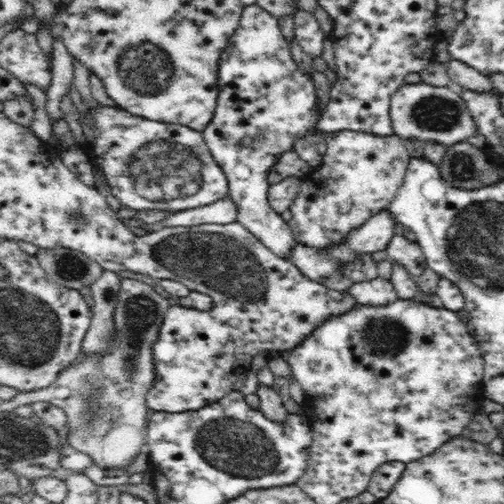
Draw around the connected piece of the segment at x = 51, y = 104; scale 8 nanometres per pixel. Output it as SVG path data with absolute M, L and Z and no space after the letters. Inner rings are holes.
M56 37L53 39L50 54L51 85L46 91L47 111L49 119L56 122L63 119L64 114L59 111L63 96L70 93L74 79L74 57L66 49L64 41Z

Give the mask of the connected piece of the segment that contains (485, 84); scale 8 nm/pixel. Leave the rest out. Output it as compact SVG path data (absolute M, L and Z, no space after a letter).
M450 60L447 62L447 71L451 79L452 87L458 90L474 90L485 94L494 94L494 85L489 77L478 72L478 70L460 62Z

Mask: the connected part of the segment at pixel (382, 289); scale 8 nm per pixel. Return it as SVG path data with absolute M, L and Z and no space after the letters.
M380 276L369 281L354 283L344 291L352 295L358 304L364 306L386 306L399 299L390 280Z

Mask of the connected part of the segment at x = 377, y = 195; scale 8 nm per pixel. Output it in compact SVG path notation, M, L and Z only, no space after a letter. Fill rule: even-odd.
M339 131L326 133L325 141L328 150L326 155L322 156L322 164L303 180L298 194L294 196L294 202L290 202L288 208L292 212L289 225L296 242L316 247L318 251L341 243L352 230L360 228L362 224L366 224L369 219L386 209L402 186L411 160L402 138L396 134L378 136L366 132Z

